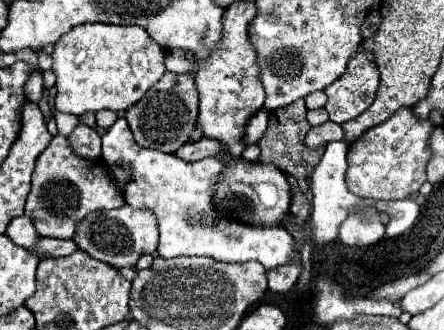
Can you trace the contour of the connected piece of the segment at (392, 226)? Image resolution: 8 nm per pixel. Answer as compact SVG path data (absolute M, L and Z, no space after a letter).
M412 197L400 201L378 201L376 209L388 213L390 217L390 221L386 223L386 237L402 235L416 223L420 215L420 207Z

